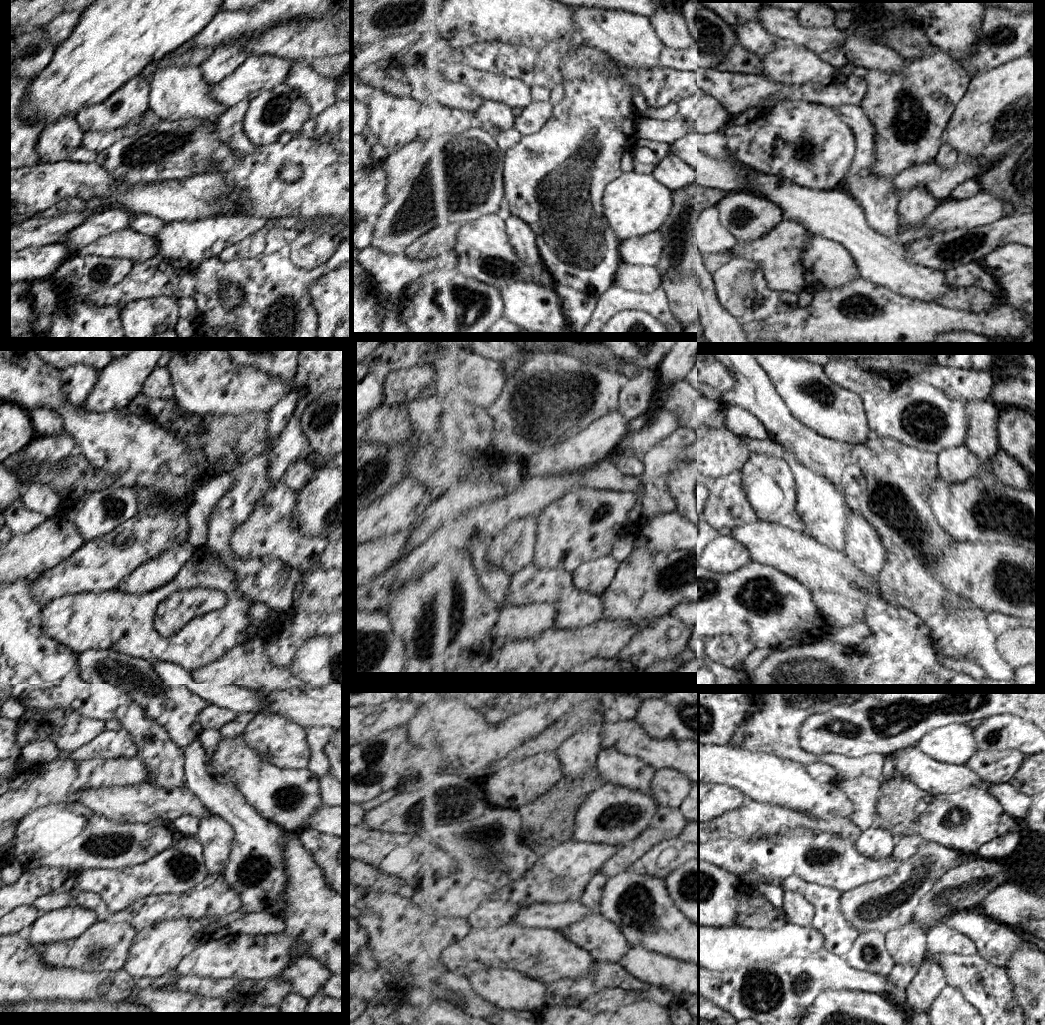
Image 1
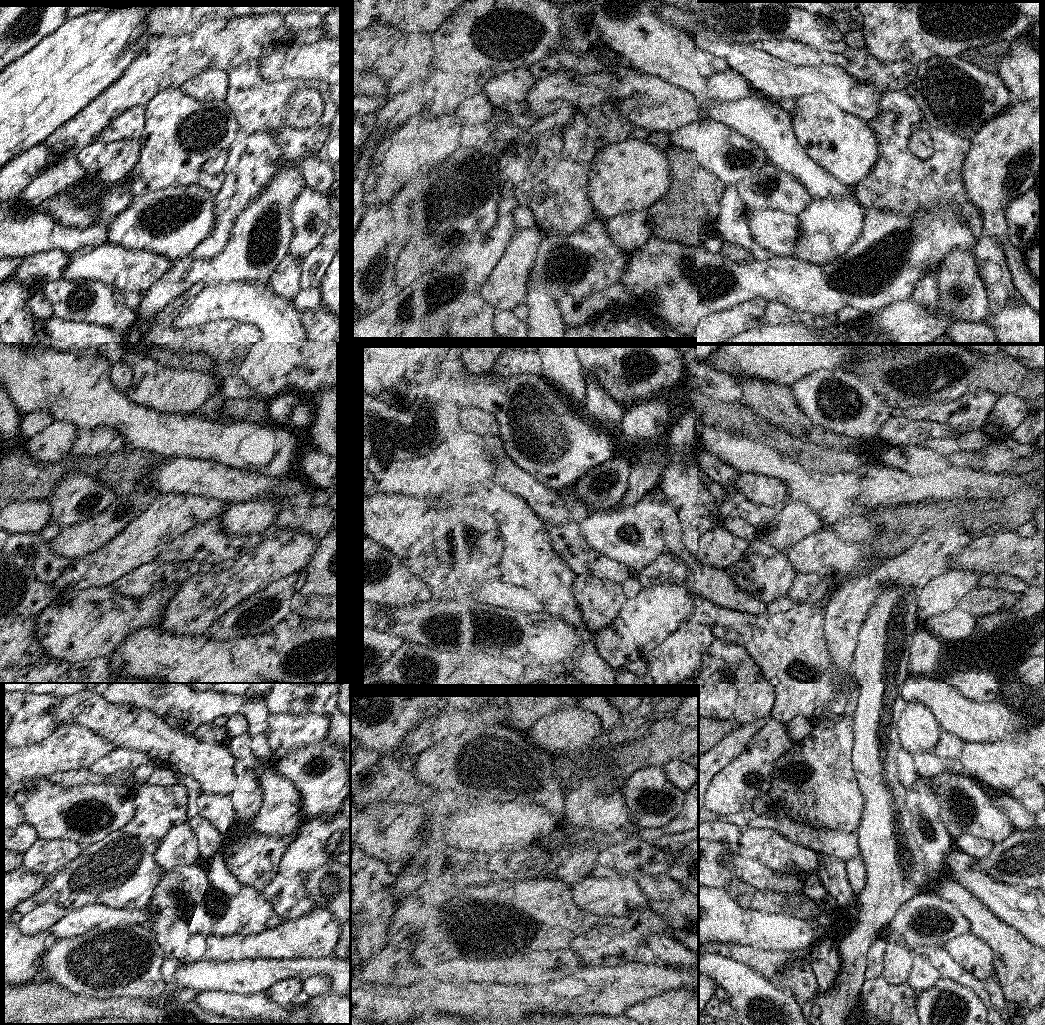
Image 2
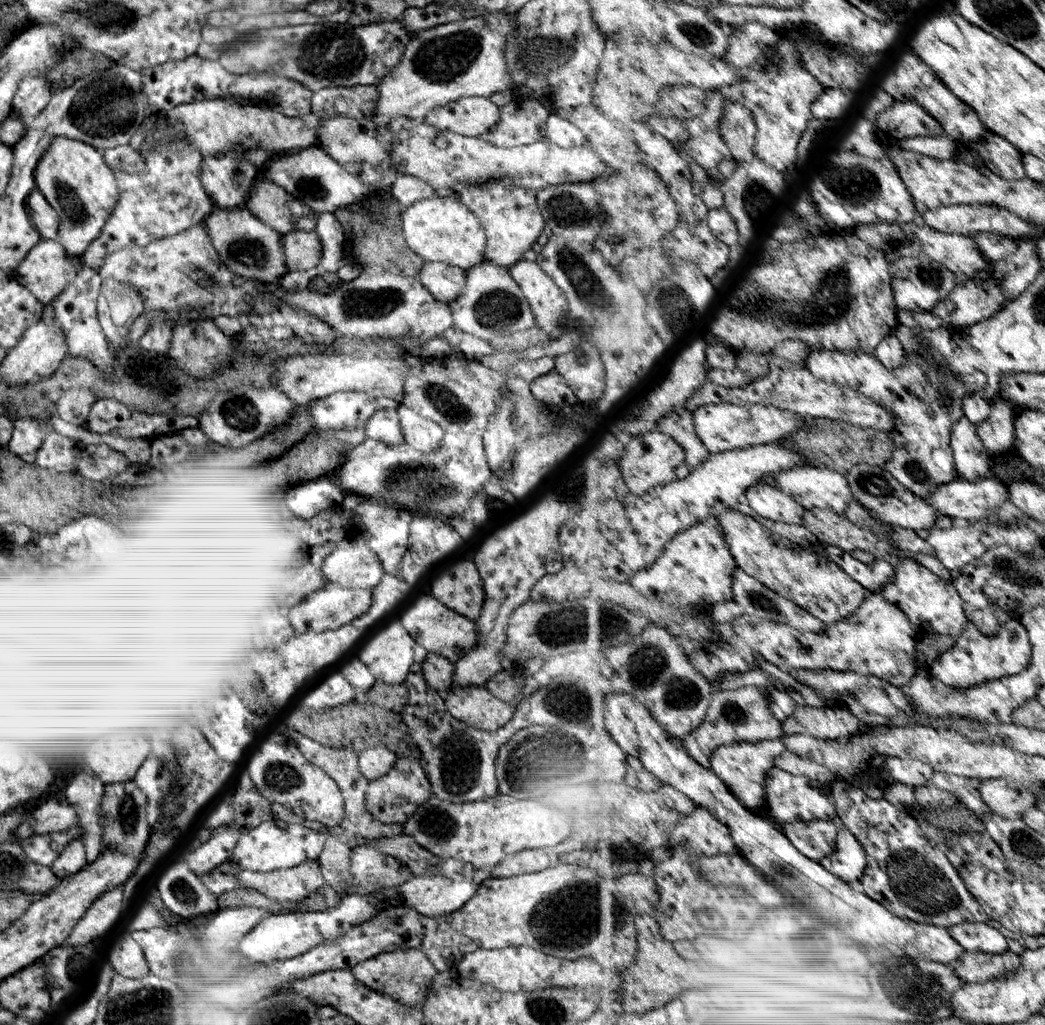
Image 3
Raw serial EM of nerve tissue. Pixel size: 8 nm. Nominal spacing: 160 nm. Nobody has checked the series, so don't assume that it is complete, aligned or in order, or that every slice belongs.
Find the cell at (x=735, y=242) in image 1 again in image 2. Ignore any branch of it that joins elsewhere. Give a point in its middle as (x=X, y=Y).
(x=734, y=226)

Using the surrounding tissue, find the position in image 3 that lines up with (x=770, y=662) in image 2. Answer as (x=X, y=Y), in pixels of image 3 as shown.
(x=287, y=684)

